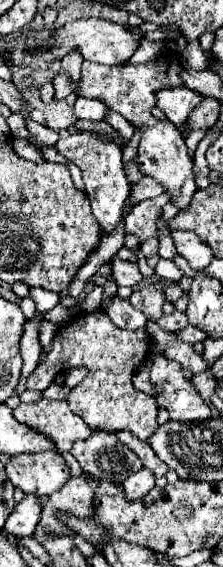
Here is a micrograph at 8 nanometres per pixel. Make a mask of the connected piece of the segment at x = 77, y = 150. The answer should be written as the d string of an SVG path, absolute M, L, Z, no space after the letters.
M73 132L65 140L57 142L57 150L73 164L77 164L83 170L83 182L87 186L87 196L91 202L93 216L103 226L105 232L111 232L117 222L121 220L125 198L129 196L129 180L123 172L121 162L121 148L113 142L103 142L99 138L93 138L91 132Z

